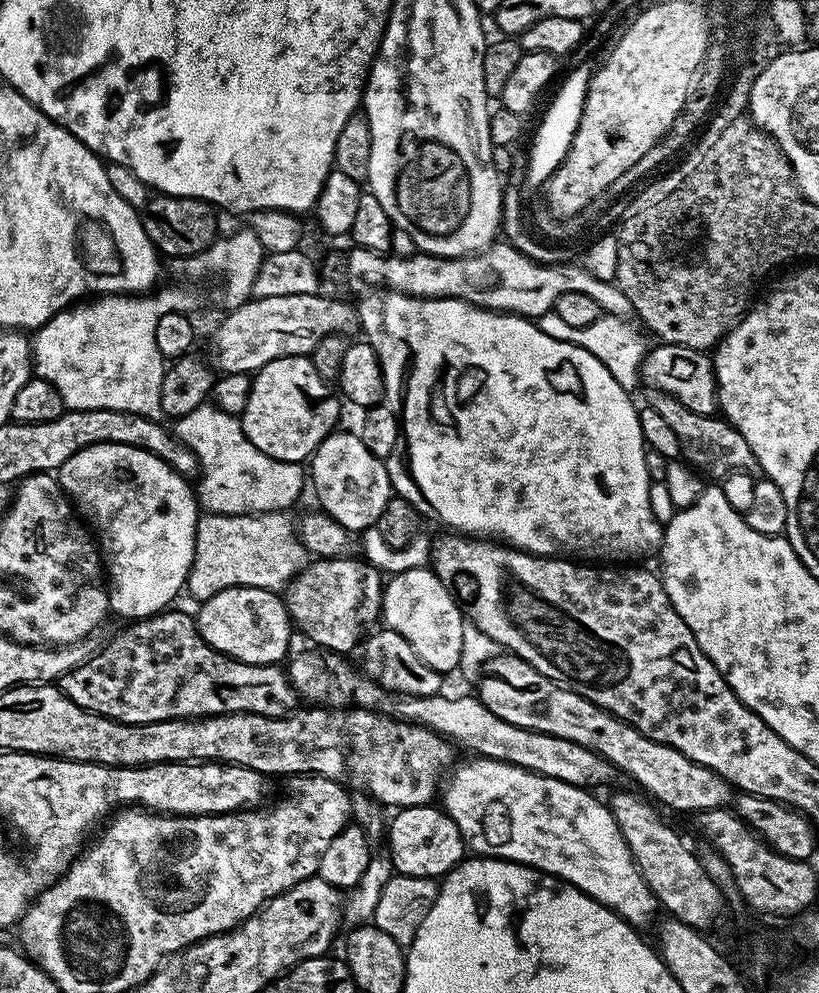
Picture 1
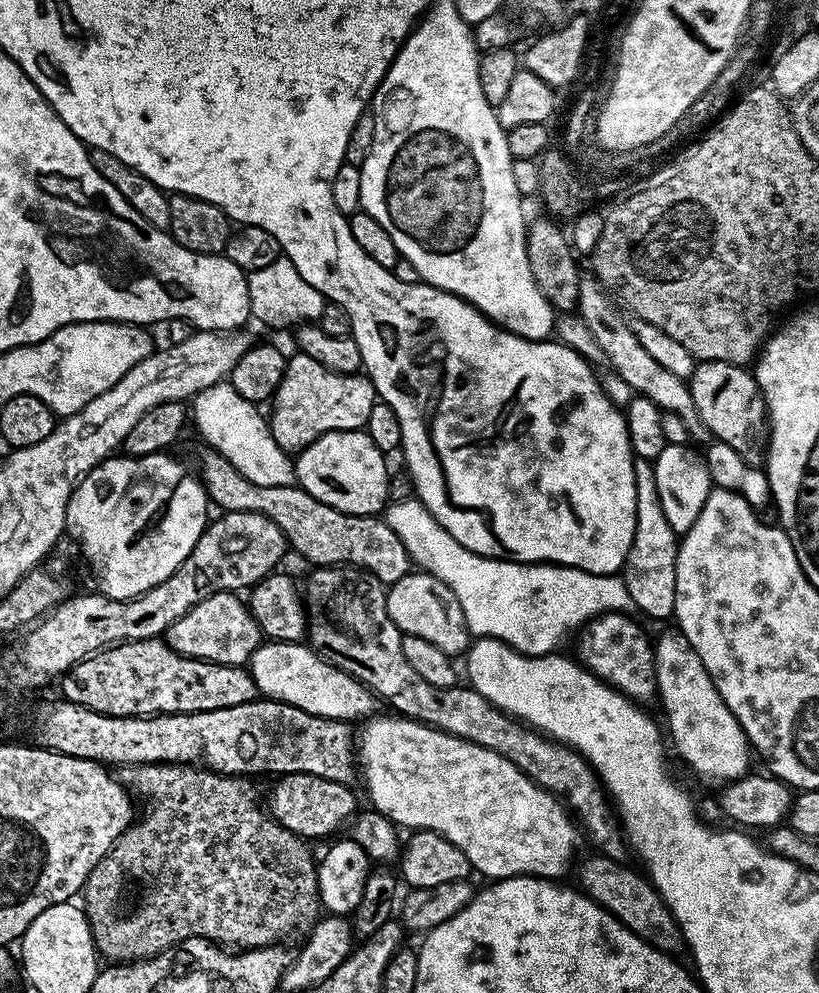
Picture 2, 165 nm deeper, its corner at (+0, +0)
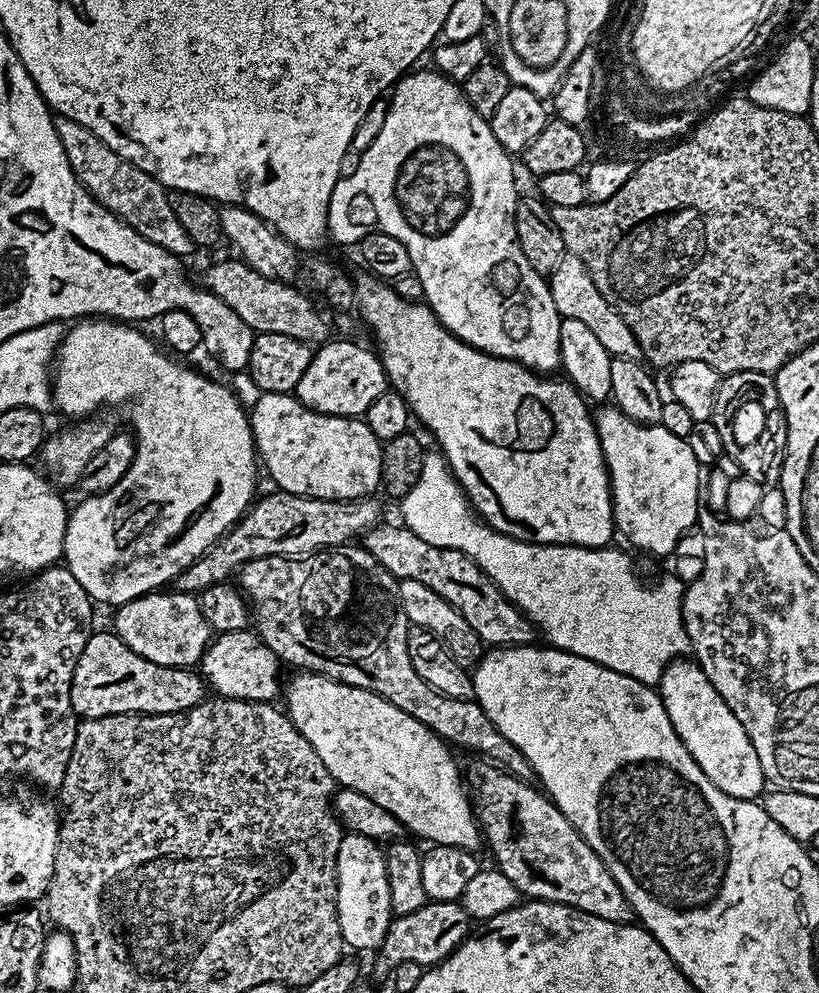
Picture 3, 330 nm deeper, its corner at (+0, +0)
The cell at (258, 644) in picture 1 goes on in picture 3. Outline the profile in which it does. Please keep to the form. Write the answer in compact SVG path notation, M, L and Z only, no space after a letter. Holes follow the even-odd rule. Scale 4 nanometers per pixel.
M153 590L119 605L115 609L114 631L134 654L142 654L150 662L163 668L187 668L199 665L204 652L214 639L212 627L200 609L200 601L193 593L175 590Z

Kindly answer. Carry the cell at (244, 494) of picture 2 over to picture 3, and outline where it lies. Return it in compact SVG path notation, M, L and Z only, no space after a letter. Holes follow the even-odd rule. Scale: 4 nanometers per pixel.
M381 522L362 537L363 548L392 577L397 581L413 580L422 582L422 586L430 586L438 598L450 602L450 606L454 606L454 610L466 618L485 646L515 648L531 645L535 641L532 639L537 639L538 632L532 621L504 597L500 587L470 557L458 550L430 546L430 542L422 542L422 538L418 538L418 534L409 528L396 524Z

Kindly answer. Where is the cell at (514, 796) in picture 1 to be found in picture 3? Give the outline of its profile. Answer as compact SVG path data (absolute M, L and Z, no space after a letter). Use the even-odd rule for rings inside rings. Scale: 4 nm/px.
M301 671L296 674L289 684L287 681L286 696L287 692L286 715L306 738L306 742L314 746L318 758L322 758L322 766L330 770L337 785L358 790L358 794L366 794L366 798L374 798L378 806L390 810L390 814L394 814L394 818L398 818L398 822L409 833L413 832L413 837L421 836L428 840L429 845L441 844L469 850L481 847L482 829L462 768L460 772L452 757L453 749L436 733L422 726L418 718L410 718L410 714L398 710L398 706L370 690L355 688L328 676L318 676L314 672Z

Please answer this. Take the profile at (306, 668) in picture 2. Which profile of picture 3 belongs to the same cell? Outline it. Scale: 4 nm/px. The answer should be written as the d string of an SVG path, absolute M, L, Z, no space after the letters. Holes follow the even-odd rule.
M255 631L219 633L209 644L204 656L198 665L207 687L213 693L229 700L262 700L275 701L276 695L281 695L282 680L280 684L281 661L277 660L269 648L260 641Z

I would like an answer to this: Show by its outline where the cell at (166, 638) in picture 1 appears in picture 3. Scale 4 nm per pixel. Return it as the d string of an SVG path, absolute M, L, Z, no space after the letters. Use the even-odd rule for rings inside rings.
M96 630L74 666L70 698L77 717L85 720L125 714L161 716L201 704L206 698L206 681L199 671L163 668L142 658L142 654L134 654L115 631Z

